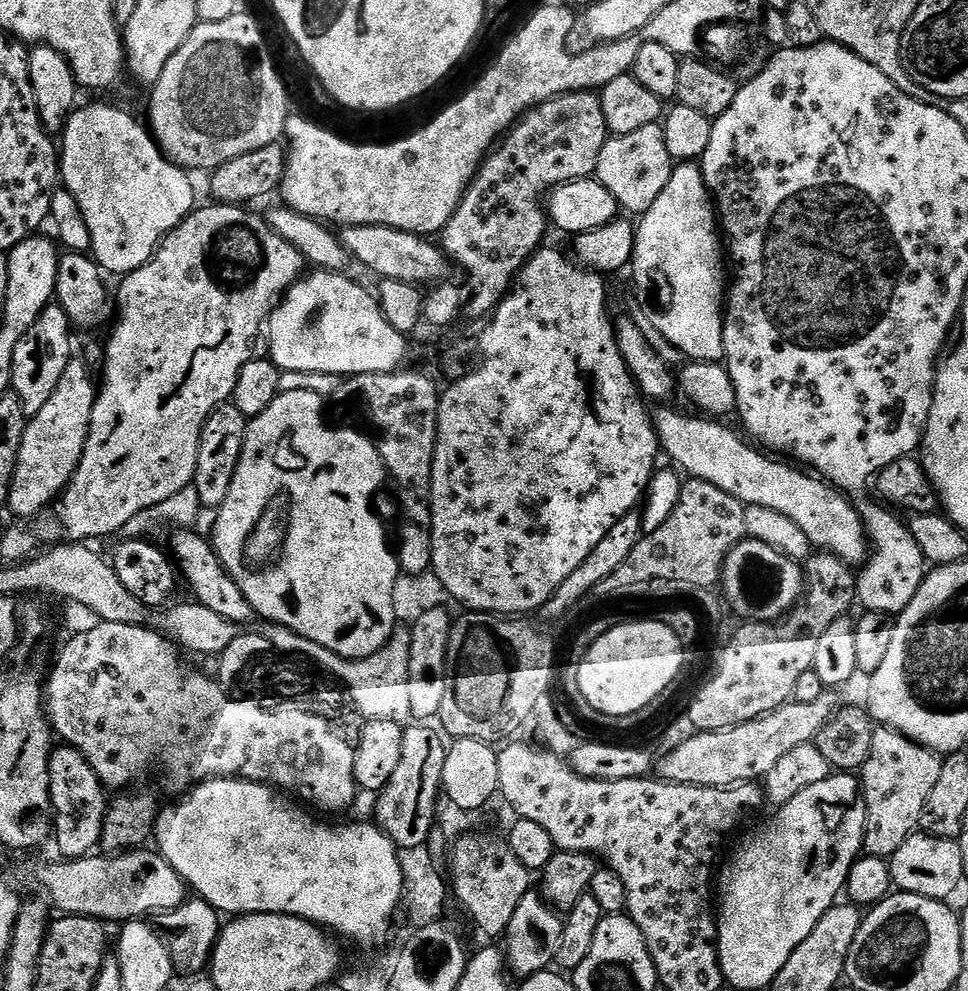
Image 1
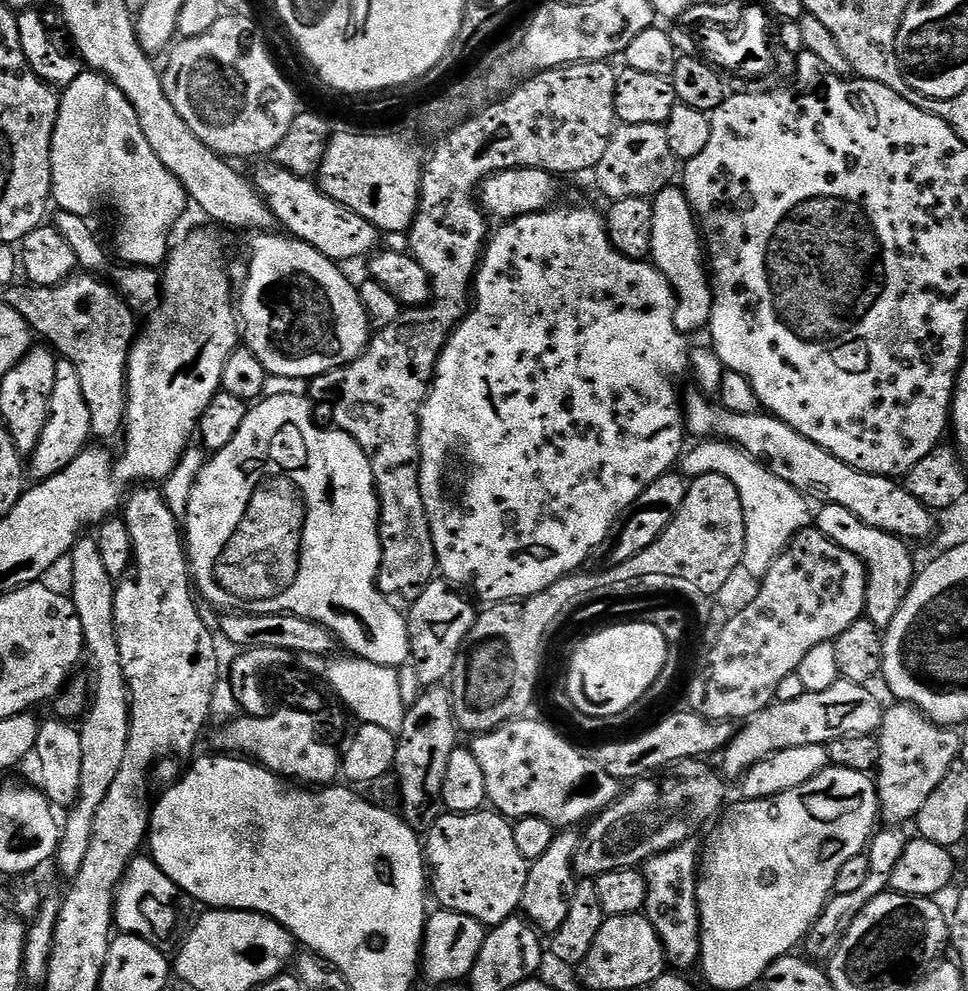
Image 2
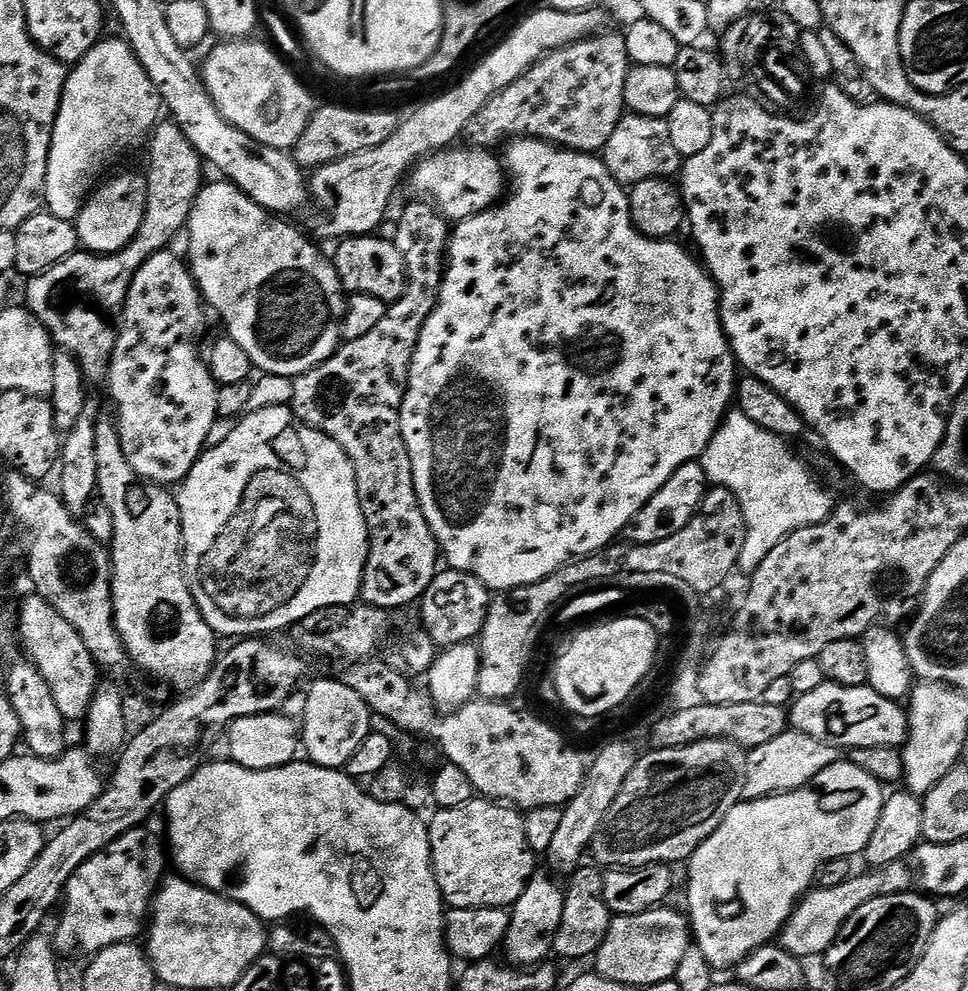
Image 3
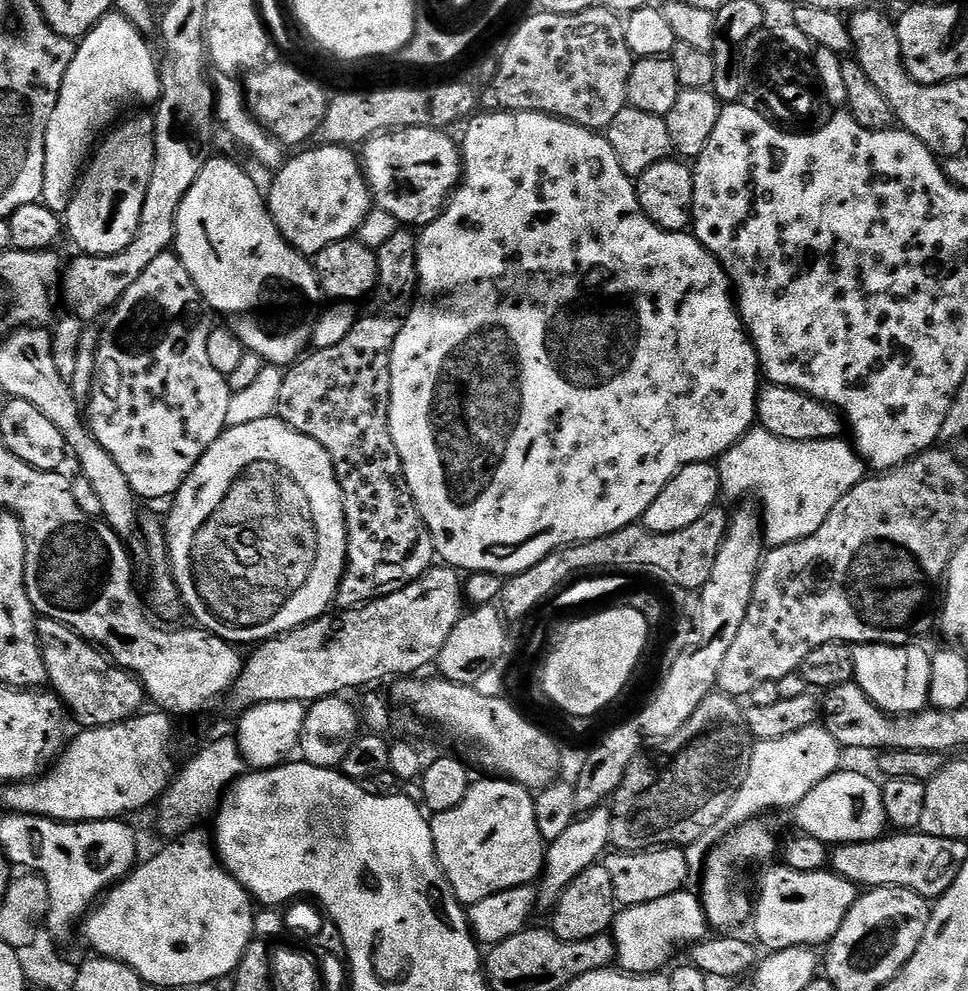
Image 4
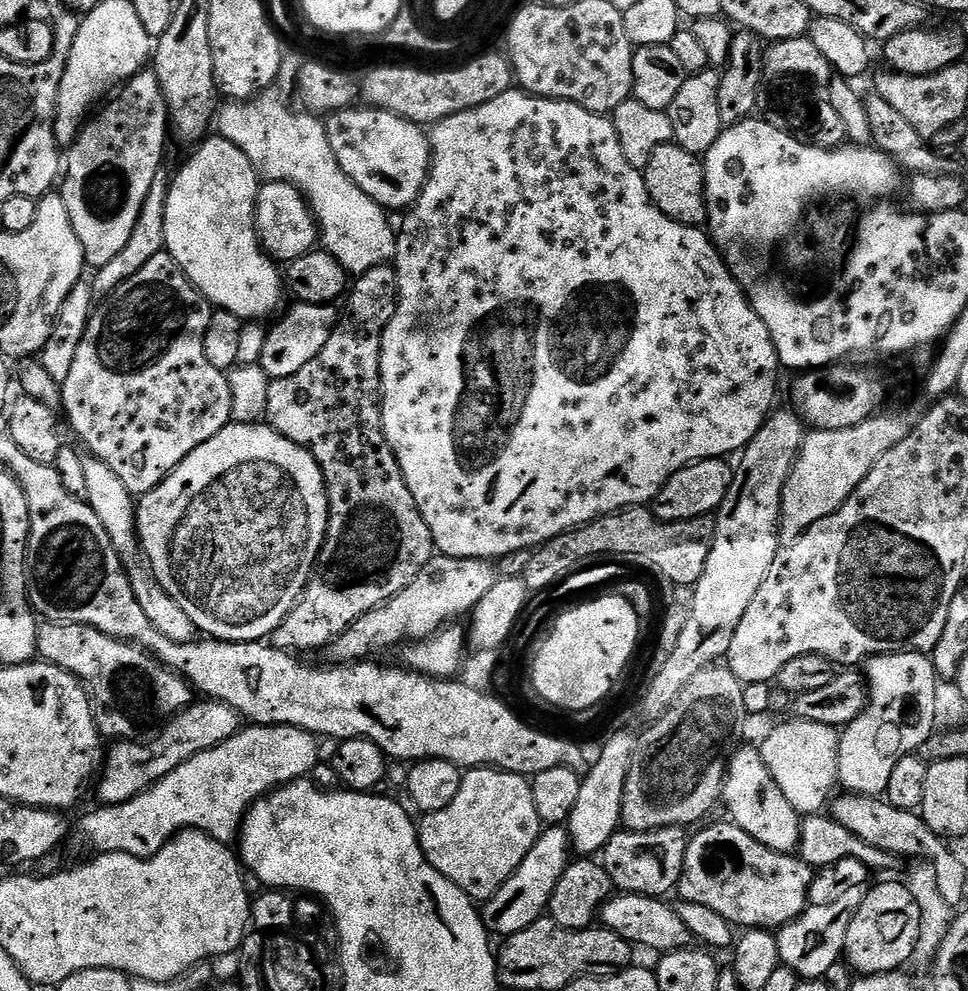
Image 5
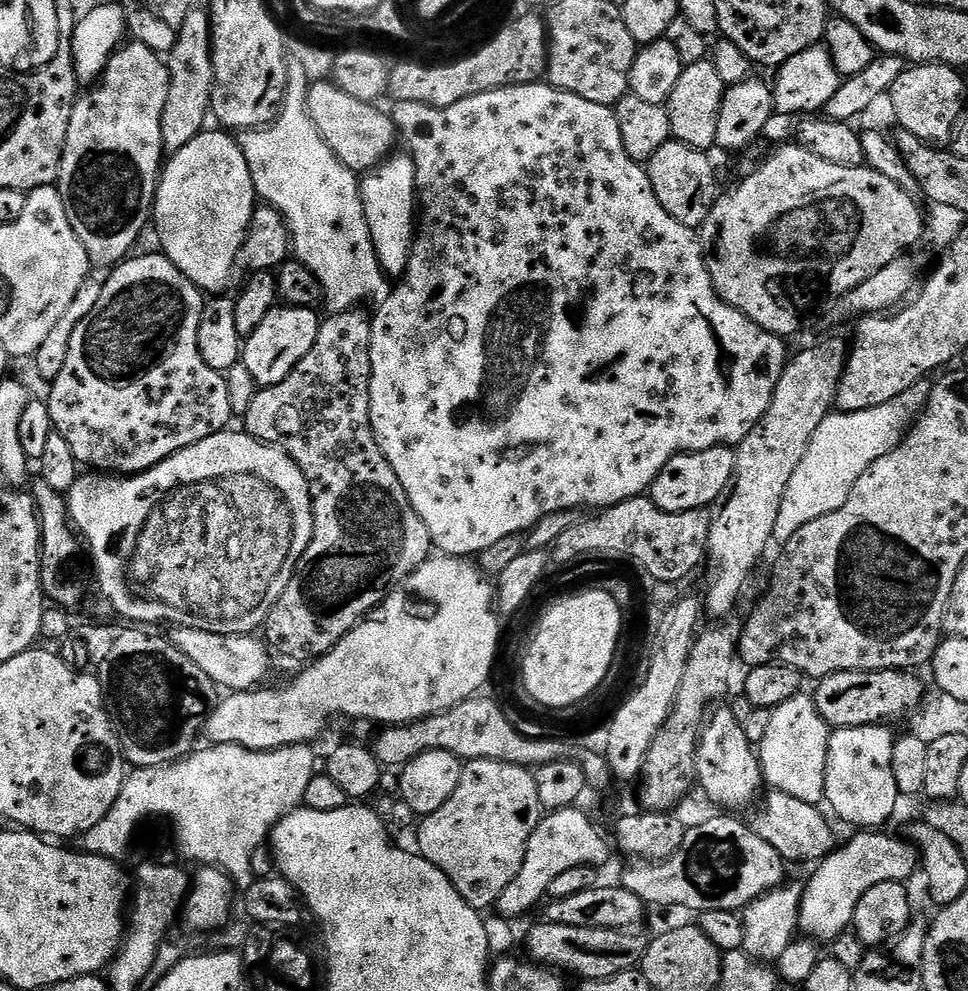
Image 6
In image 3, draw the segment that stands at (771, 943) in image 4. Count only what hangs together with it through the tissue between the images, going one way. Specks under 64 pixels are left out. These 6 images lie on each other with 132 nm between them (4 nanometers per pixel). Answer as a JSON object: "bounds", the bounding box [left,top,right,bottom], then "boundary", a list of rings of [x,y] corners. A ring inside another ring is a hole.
{"bounds":[778,860,914,957],"boundary":[[[895,860],[881,868],[865,871],[865,876],[853,874],[849,880],[837,888],[813,887],[808,895],[797,904],[796,909],[780,931],[778,943],[792,956],[823,957],[832,943],[836,941],[838,919],[836,920],[836,900],[840,903],[841,913],[847,914],[858,910],[866,902],[883,896],[893,896],[909,891],[914,884],[914,872],[904,860]],[[908,867],[908,868],[907,868]]]}

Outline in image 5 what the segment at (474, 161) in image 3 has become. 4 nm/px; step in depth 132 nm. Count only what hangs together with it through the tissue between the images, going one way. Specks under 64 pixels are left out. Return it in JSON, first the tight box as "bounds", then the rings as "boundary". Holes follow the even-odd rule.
{"bounds":[324,106,432,210],"boundary":[[[353,106],[331,113],[327,117],[324,129],[338,166],[342,166],[344,173],[364,193],[374,198],[374,202],[378,202],[385,210],[393,210],[392,208],[407,210],[415,204],[416,199],[422,194],[424,183],[428,181],[428,170],[432,166],[430,136],[421,125],[410,122],[398,114],[390,114],[381,108]]]}

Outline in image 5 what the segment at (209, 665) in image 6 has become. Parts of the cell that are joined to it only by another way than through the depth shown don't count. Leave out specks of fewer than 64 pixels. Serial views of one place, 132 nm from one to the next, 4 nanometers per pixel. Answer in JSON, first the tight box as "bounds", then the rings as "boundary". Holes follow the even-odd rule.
{"bounds":[82,455,198,642],"boundary":[[[85,455],[82,470],[86,473],[84,499],[94,510],[94,514],[98,514],[98,522],[102,522],[102,526],[106,526],[106,534],[110,534],[110,542],[114,546],[114,550],[120,555],[120,561],[128,569],[134,598],[138,598],[138,606],[142,606],[146,618],[150,618],[150,626],[154,626],[154,630],[158,630],[158,634],[164,634],[166,638],[170,638],[170,642],[190,642],[197,639],[198,630],[194,626],[194,622],[190,622],[186,610],[182,610],[182,606],[178,606],[178,602],[174,602],[174,598],[170,598],[170,594],[166,594],[166,590],[162,590],[162,586],[152,577],[151,571],[142,559],[140,537],[136,534],[137,501],[132,492],[126,490],[126,486],[122,486],[122,478],[118,478],[118,474],[114,474],[114,470],[110,470],[110,466],[106,466],[96,456]]]}

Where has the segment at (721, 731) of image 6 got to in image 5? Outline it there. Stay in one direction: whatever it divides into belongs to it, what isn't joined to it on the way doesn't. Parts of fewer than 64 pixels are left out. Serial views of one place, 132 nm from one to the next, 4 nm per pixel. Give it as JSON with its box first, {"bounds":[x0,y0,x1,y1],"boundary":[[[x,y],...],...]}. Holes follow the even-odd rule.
{"bounds":[720,747,800,853],"boundary":[[[759,747],[738,748],[729,755],[724,785],[720,790],[722,808],[728,811],[727,819],[746,830],[750,838],[762,842],[762,846],[775,852],[795,853],[800,847],[800,813],[786,802],[786,794],[778,790],[778,782],[774,782]]]}

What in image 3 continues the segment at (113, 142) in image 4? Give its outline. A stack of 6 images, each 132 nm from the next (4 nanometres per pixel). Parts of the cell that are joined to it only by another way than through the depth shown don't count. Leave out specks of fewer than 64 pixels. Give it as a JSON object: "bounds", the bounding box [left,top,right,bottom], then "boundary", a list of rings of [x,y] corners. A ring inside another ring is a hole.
{"bounds":[74,172,148,254],"boundary":[[[124,172],[113,180],[105,179],[84,201],[74,221],[81,245],[87,251],[107,254],[122,250],[138,234],[148,209],[148,181],[136,172]]]}

